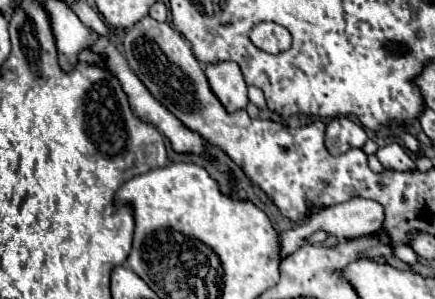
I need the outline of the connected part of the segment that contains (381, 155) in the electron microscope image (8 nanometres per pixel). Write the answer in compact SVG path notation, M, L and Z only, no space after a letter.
M388 144L378 148L376 158L382 162L384 168L392 168L392 170L414 170L416 164L414 160L406 154L406 150L400 144Z

